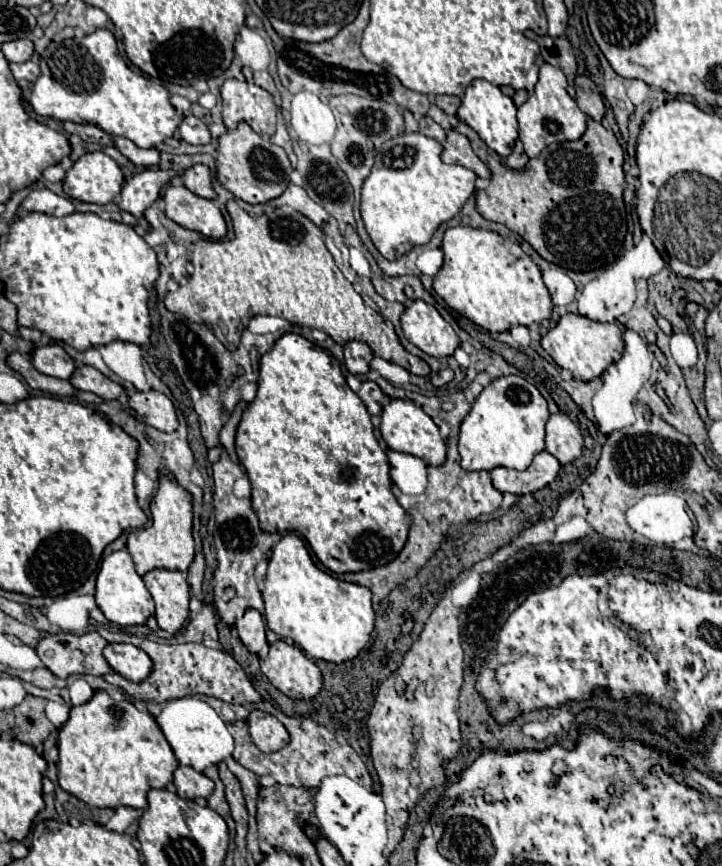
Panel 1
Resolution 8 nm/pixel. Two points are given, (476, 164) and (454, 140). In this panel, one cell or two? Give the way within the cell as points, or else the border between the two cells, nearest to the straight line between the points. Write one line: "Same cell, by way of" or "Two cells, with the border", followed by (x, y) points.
Same cell, by way of (452, 151)

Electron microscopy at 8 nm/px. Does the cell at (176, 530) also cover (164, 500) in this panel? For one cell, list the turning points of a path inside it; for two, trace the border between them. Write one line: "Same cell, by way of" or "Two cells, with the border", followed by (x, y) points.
Same cell, by way of (169, 517)

